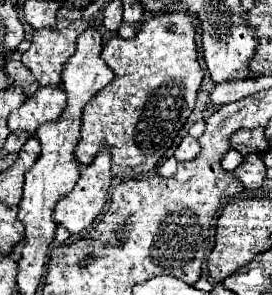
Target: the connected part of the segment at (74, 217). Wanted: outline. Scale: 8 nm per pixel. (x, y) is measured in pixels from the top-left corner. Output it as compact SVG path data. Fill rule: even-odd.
M102 149L96 155L96 159L82 171L80 181L76 183L74 191L68 197L64 197L64 199L58 201L58 205L54 209L54 221L60 223L60 225L64 225L70 233L80 233L82 229L86 229L88 225L92 225L92 221L102 213L102 209L104 209L104 205L108 201L108 189L110 189L112 179L114 179L112 173L110 173L110 161L112 161L110 151Z

